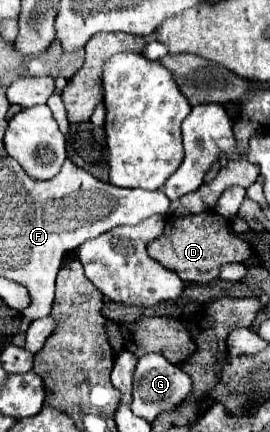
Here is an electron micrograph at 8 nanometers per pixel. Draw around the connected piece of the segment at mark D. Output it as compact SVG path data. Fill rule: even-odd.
M217 212L191 214L183 218L165 218L165 232L149 244L149 256L161 266L173 270L183 282L205 284L219 276L219 266L227 262L243 262L251 256L251 246L231 232L229 220Z

